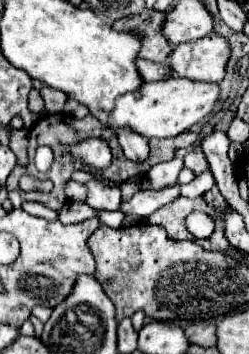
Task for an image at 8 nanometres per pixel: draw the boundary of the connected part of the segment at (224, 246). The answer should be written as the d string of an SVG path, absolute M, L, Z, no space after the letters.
M216 220L216 228L214 228L214 232L212 232L212 236L207 239L198 240L198 244L205 250L208 251L218 251L218 252L226 252L228 248L230 248L230 244L228 244L228 240L224 238L224 230L222 230L222 222L220 220Z

